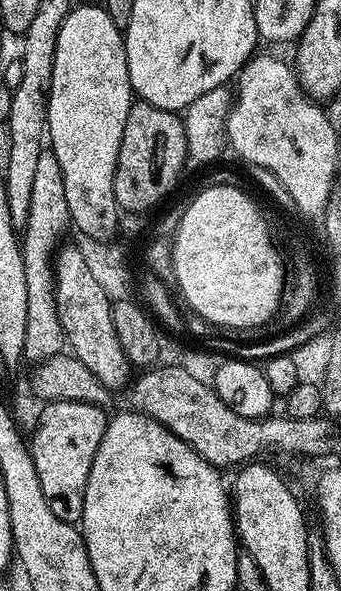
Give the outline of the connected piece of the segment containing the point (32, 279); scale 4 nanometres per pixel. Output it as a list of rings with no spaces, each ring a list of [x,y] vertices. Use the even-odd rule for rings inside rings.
[[[43,149],[39,153],[35,182],[31,188],[31,213],[27,217],[21,243],[27,279],[27,325],[24,351],[26,360],[47,360],[61,353],[66,346],[65,334],[59,325],[59,313],[55,305],[53,265],[55,252],[62,242],[61,234],[64,233],[65,227],[69,226],[67,197],[63,193],[63,169],[59,169],[59,161],[55,161],[52,150]]]

